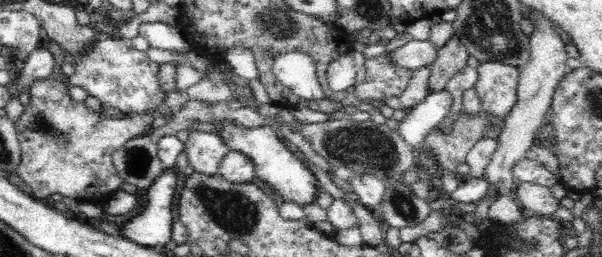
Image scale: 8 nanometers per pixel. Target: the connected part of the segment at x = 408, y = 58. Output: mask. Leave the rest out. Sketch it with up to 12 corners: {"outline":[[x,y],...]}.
{"outline":[[413,40],[391,53],[392,64],[420,70],[437,61],[428,40]]}

